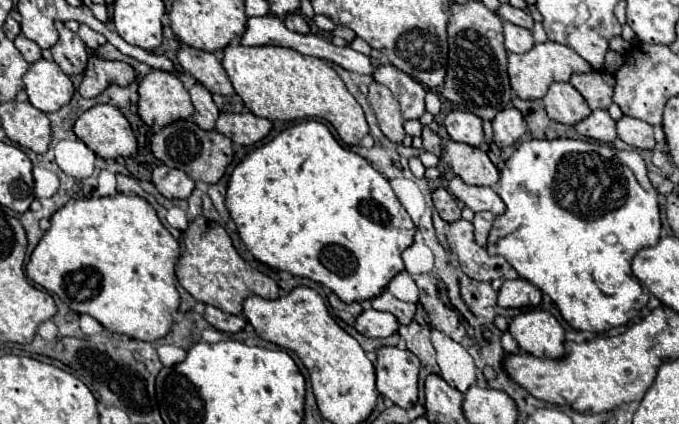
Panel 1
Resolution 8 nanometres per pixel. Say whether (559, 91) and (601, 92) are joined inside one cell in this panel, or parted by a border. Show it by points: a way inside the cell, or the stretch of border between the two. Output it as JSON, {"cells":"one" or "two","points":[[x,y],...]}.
{"cells":"two","points":[[570,81],[570,84],[582,94],[584,100],[586,100],[588,106],[593,111]]}

